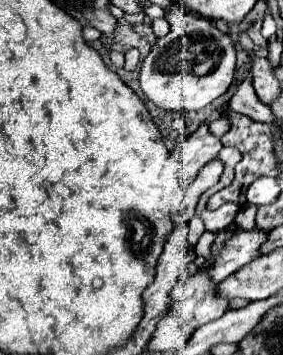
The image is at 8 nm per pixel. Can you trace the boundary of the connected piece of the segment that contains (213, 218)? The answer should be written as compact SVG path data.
M222 178L216 186L212 186L210 190L206 190L206 192L200 196L196 214L204 220L206 230L214 230L214 232L216 232L216 230L224 230L228 224L234 222L234 218L236 218L236 214L238 214L238 210L240 210L240 206L238 206L236 202L226 202L226 204L222 204L222 206L216 208L216 210L208 210L208 208L206 208L206 200L208 200L214 192L222 190L224 186L228 186L228 178Z

